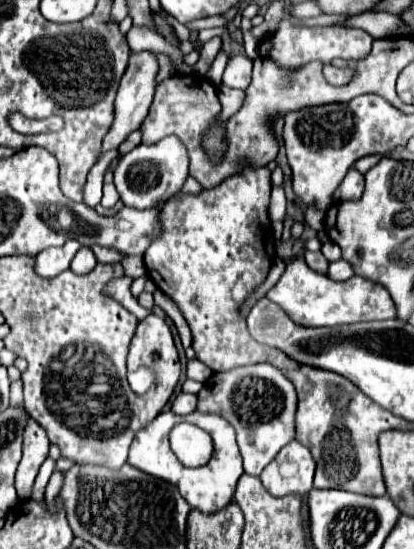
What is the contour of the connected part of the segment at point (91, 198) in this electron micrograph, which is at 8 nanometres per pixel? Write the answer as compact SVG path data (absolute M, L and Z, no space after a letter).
M118 152L106 154L106 158L102 158L98 164L94 164L92 170L90 170L90 174L88 174L88 182L86 182L86 186L84 186L84 202L92 208L101 201L104 172L106 172L106 166L112 162L114 156L118 156Z

